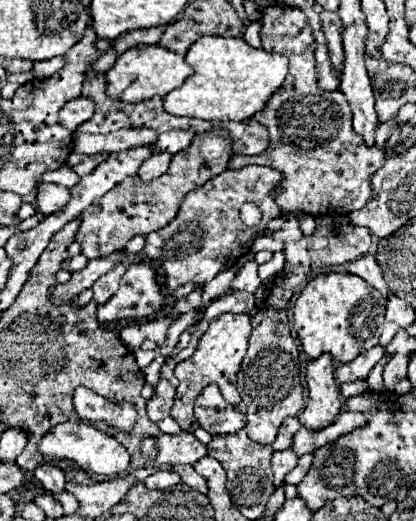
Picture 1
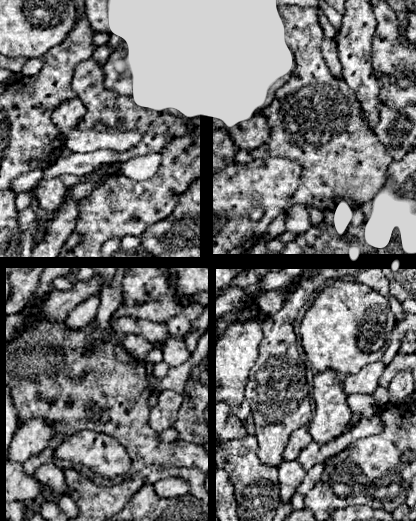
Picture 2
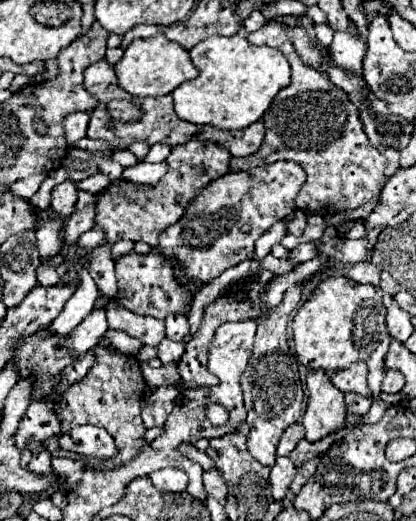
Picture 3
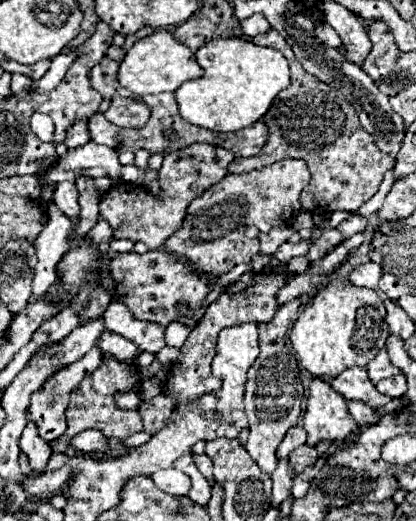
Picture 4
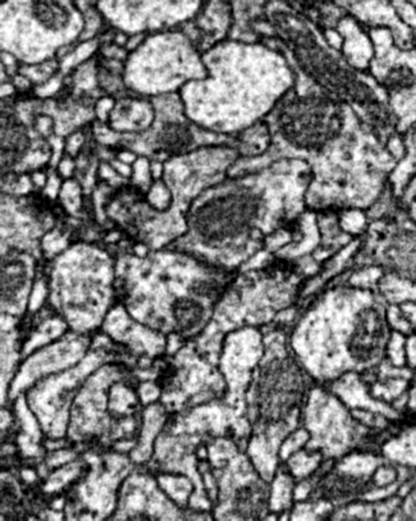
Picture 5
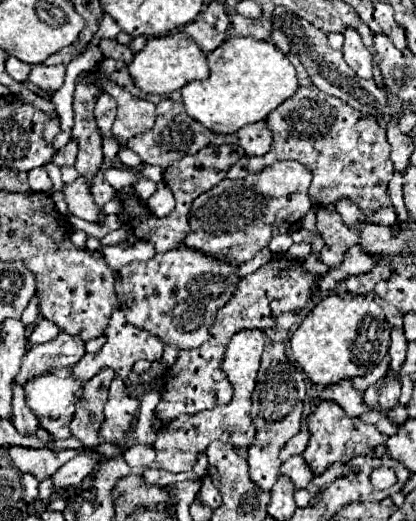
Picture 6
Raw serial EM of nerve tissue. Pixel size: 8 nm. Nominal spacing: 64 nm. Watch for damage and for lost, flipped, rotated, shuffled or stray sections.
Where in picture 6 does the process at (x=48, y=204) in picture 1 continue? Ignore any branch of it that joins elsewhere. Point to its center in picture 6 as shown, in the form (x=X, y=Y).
(x=78, y=195)

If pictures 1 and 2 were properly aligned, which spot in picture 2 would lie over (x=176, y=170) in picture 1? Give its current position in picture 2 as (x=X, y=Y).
(x=167, y=166)

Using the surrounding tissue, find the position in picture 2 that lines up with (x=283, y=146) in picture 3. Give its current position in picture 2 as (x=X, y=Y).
(x=288, y=139)

